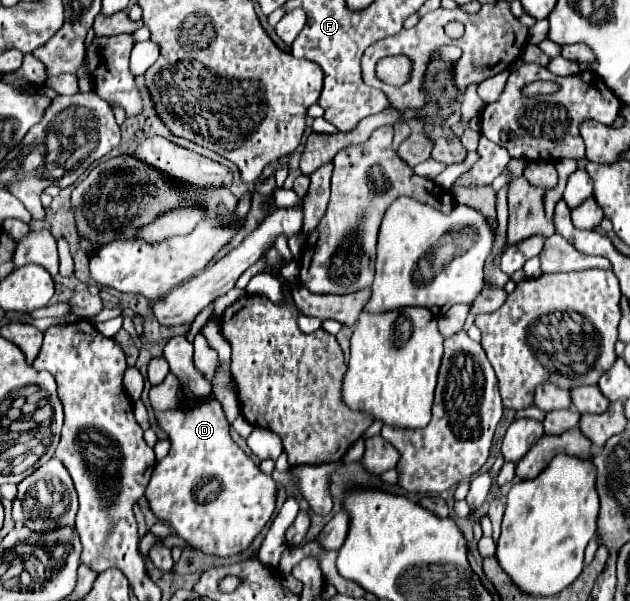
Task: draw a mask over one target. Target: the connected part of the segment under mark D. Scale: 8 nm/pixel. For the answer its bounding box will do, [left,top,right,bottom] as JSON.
[145,398,275,558]

